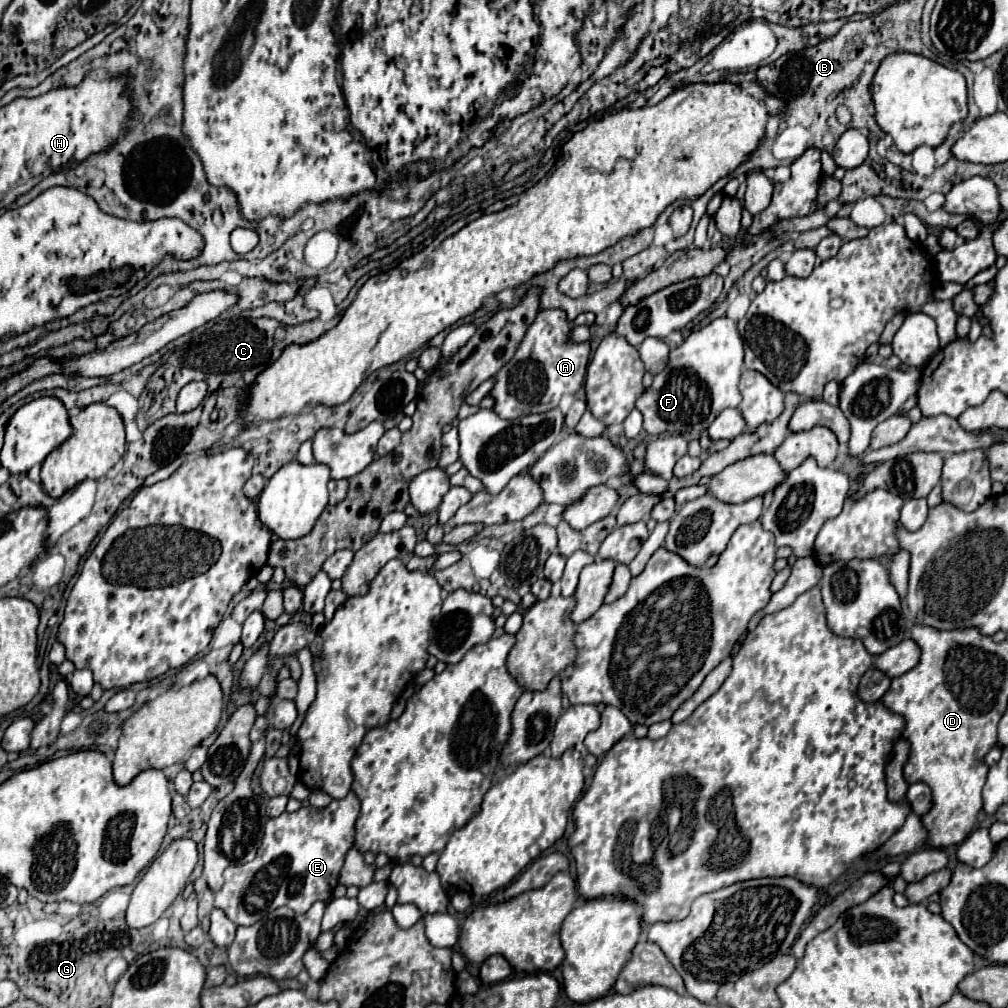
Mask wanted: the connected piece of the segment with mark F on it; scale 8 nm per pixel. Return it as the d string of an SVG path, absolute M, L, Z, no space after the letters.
M718 317L706 327L692 331L684 343L678 349L670 351L670 359L666 363L666 369L654 375L654 381L636 401L636 409L644 415L644 431L648 435L688 435L688 433L700 433L706 431L720 415L720 411L728 407L738 407L740 405L740 391L738 391L738 381L744 369L744 345L740 339L740 333L736 329L736 323L728 317Z

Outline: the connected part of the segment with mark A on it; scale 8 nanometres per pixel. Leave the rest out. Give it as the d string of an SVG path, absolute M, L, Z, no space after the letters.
M540 309L532 325L528 327L524 339L520 341L520 347L516 349L514 357L504 363L504 367L494 375L494 387L490 391L490 397L494 399L494 413L502 419L516 419L530 413L544 413L548 409L554 409L562 395L576 395L584 387L586 379L586 367L590 357L590 343L574 343L572 337L572 323L562 309Z

